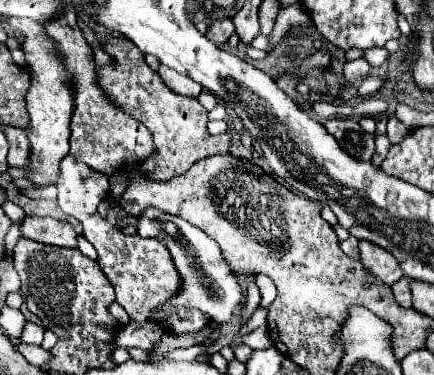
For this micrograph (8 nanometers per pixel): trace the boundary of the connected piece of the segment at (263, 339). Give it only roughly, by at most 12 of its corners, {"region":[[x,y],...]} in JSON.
{"region":[[267,328],[241,336],[253,350],[273,346]]}

